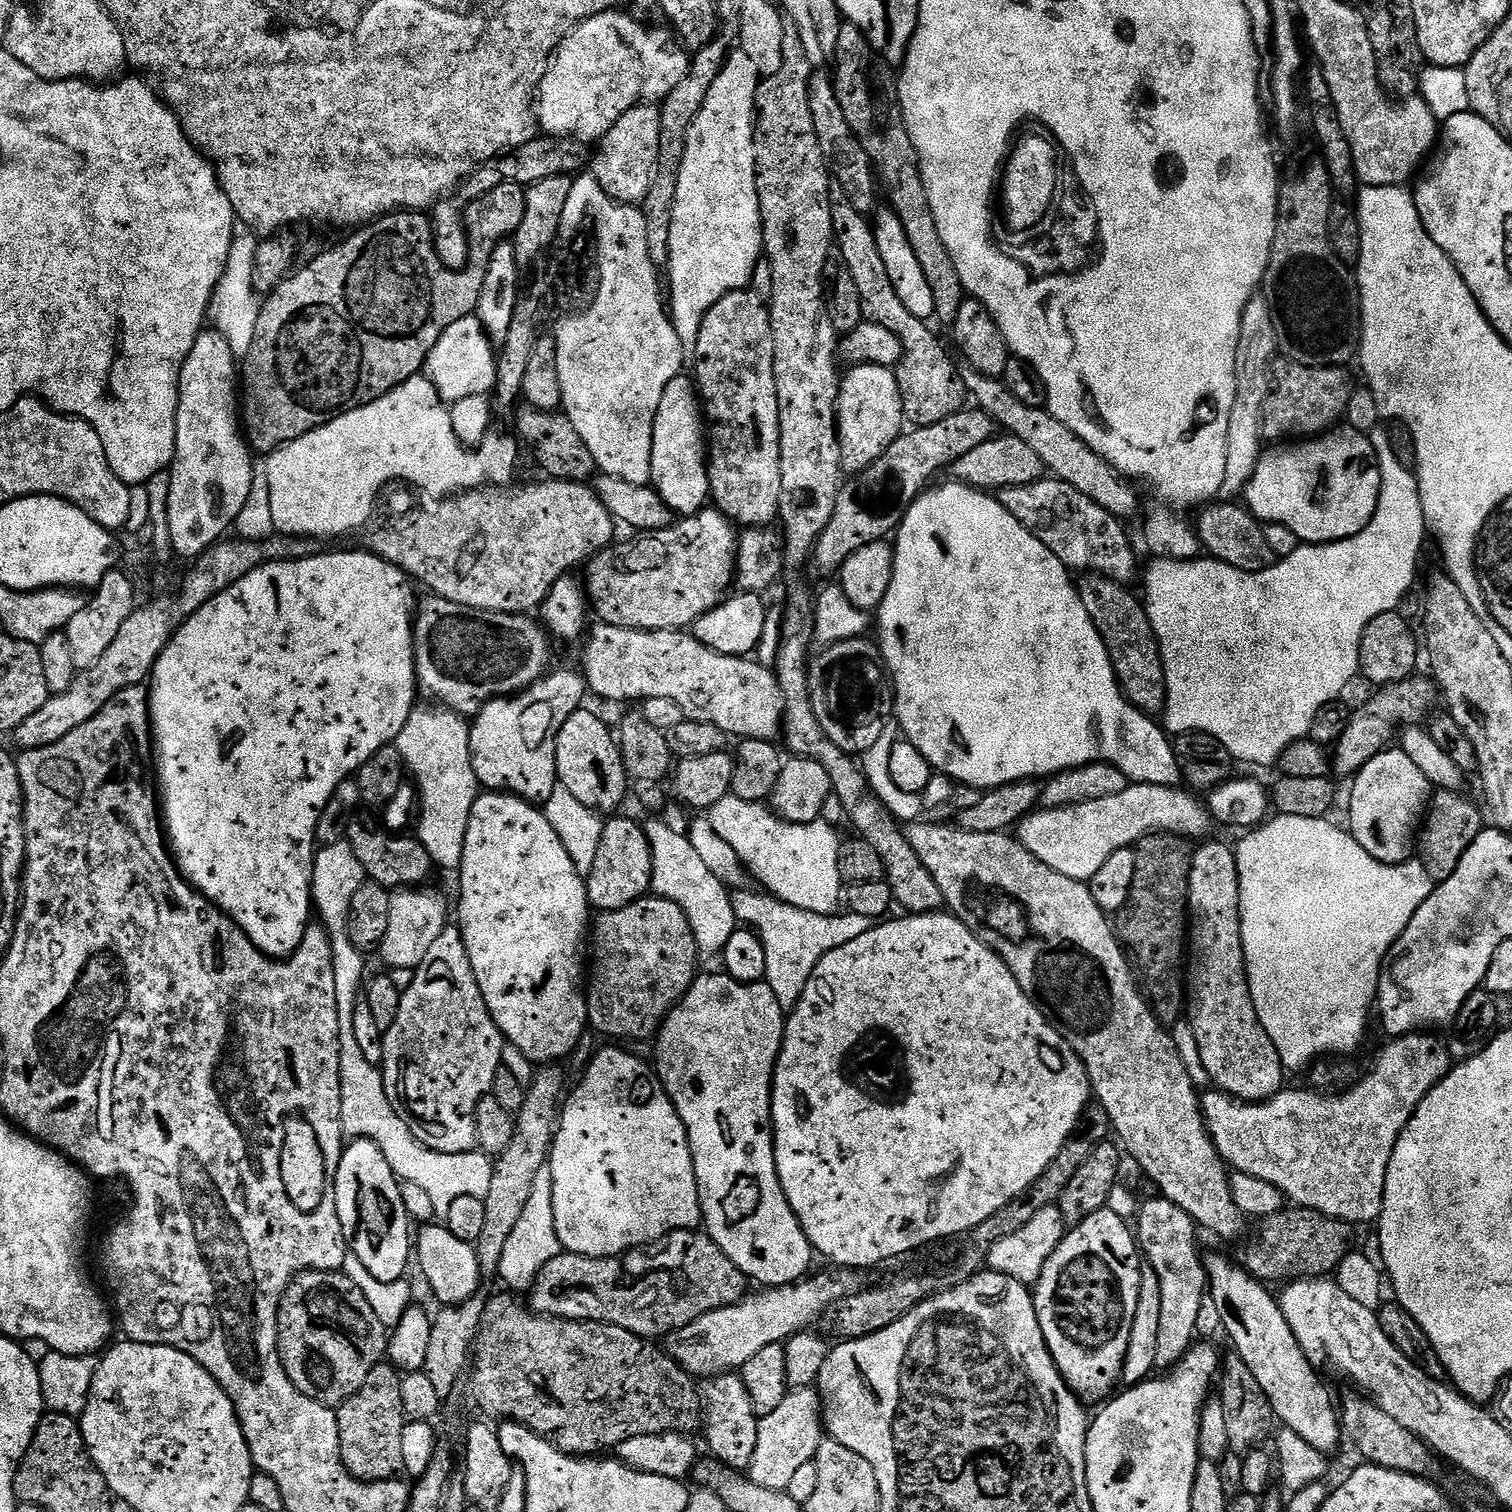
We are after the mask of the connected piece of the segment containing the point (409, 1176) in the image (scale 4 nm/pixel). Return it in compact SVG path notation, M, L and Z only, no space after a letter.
M341 842L339 844L325 844L315 853L312 861L312 902L315 915L319 923L324 925L330 934L330 942L334 950L334 990L338 990L338 1018L340 1019L340 1081L342 1082L342 1126L344 1135L348 1138L369 1140L382 1150L386 1162L390 1162L390 1170L403 1182L414 1182L426 1193L434 1205L437 1217L447 1218L450 1214L450 1206L458 1198L474 1198L484 1200L486 1194L490 1194L490 1178L492 1177L493 1161L484 1152L473 1150L462 1154L442 1154L438 1150L430 1150L414 1134L410 1134L410 1128L394 1110L390 1098L386 1094L384 1085L384 1073L377 1065L366 1062L362 1055L362 1049L354 1039L354 1010L356 1004L362 1000L362 985L365 983L364 960L365 953L360 952L350 942L350 902L354 902L354 894L366 882L362 862L358 862L358 854L354 854L351 844Z

